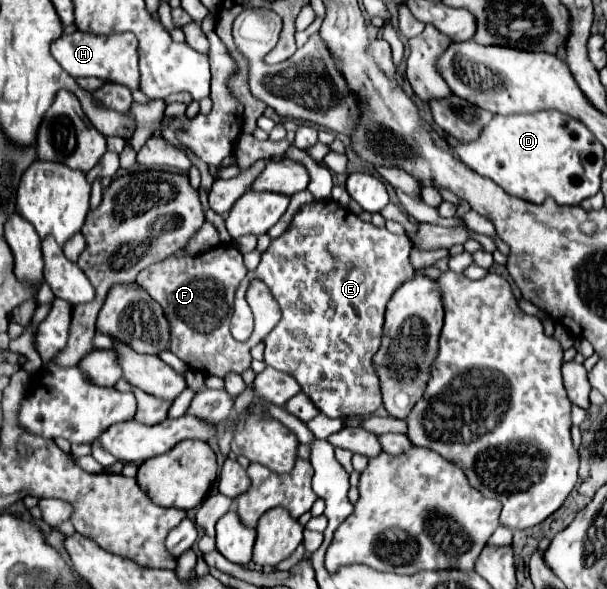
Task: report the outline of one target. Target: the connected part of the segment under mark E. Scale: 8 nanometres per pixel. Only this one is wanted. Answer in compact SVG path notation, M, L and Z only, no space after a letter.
M323 199L301 205L287 231L273 239L269 249L261 255L259 267L249 271L239 283L230 321L231 334L239 341L246 341L251 336L254 322L251 309L245 301L245 291L251 279L265 281L281 307L281 321L263 339L265 363L293 375L299 381L303 393L327 417L373 415L381 405L381 389L371 359L381 345L387 301L405 281L415 275L409 255L411 245L407 235L393 235L385 227L365 223L335 201Z

